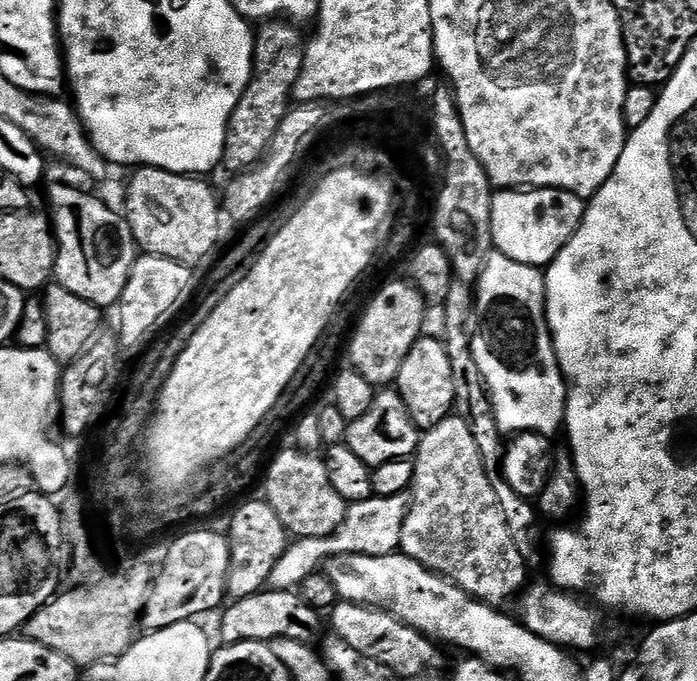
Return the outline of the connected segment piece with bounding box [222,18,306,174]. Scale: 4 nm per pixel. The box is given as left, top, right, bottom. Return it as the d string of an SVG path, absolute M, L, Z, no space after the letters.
M273 18L261 23L259 28L252 46L252 77L230 118L224 139L222 164L232 174L255 167L265 157L275 131L289 112L288 99L293 99L304 61L306 40L305 37L300 37L300 32L296 29L299 27L295 23Z

